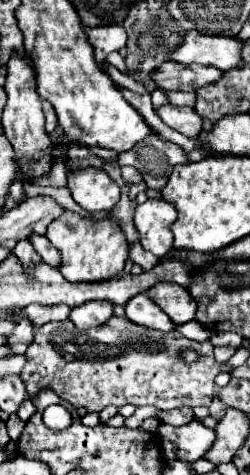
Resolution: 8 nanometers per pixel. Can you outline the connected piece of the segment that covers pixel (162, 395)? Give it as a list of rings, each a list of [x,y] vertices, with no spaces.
[[[119,316],[109,318],[103,326],[99,326],[99,328],[91,328],[91,330],[87,330],[87,332],[81,332],[79,328],[75,328],[71,320],[49,322],[49,324],[41,326],[41,328],[35,332],[35,340],[33,340],[31,346],[27,348],[27,358],[29,358],[29,362],[27,362],[27,366],[23,368],[21,378],[23,378],[23,382],[27,384],[27,392],[29,392],[29,396],[35,396],[41,388],[47,388],[47,386],[49,386],[49,388],[55,390],[55,394],[57,394],[59,398],[67,400],[67,402],[73,404],[75,408],[85,406],[89,412],[101,412],[101,410],[103,410],[105,406],[109,406],[109,404],[115,404],[115,406],[123,406],[123,404],[135,404],[135,406],[151,404],[151,406],[155,406],[155,408],[159,408],[159,410],[171,410],[171,408],[180,408],[181,406],[211,406],[211,396],[213,396],[213,392],[215,392],[215,390],[213,390],[213,386],[215,386],[215,382],[213,382],[215,376],[221,372],[232,372],[227,371],[227,365],[215,362],[215,358],[213,358],[213,344],[211,344],[209,340],[205,340],[205,342],[193,342],[193,340],[181,336],[177,330],[175,330],[175,332],[167,332],[167,334],[163,334],[163,332],[157,332],[157,330],[141,328],[141,326],[133,324],[131,320],[127,320],[127,318],[119,318]]]

